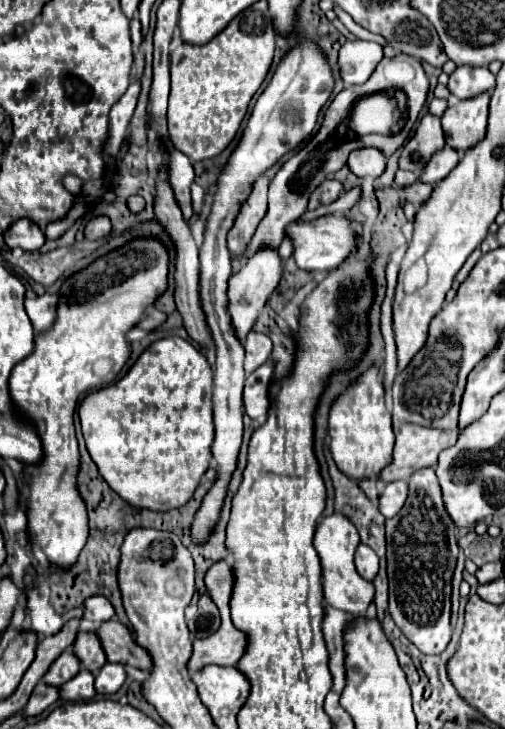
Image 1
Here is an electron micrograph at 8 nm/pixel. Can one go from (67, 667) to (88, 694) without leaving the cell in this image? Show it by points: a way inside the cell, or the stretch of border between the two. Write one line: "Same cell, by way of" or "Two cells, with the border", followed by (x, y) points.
Two cells, with the border (59, 689), (60, 686), (74, 678), (82, 668)

